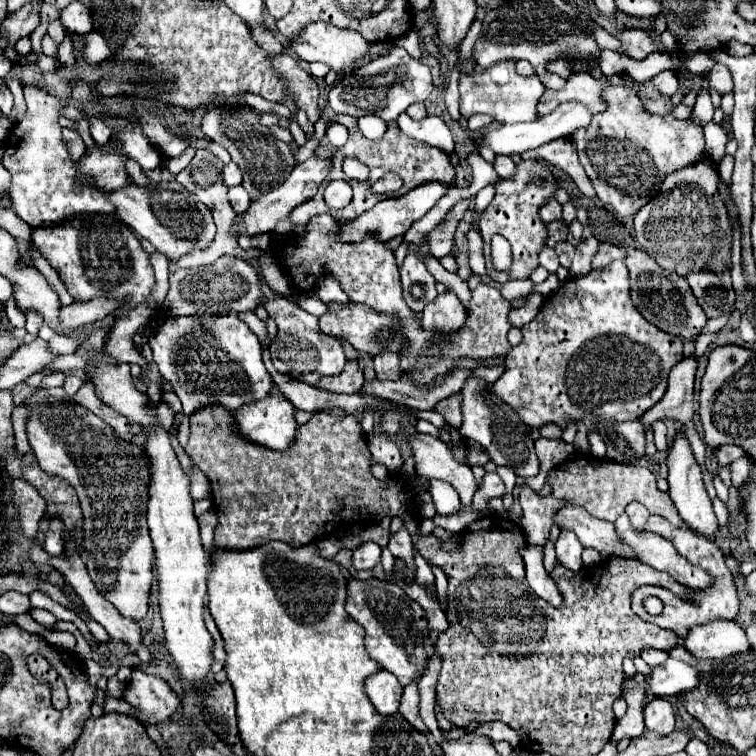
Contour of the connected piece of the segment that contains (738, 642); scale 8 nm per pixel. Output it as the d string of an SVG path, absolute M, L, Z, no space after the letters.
M715 619L707 625L691 627L683 647L695 659L723 659L733 653L751 651L747 633L735 619Z

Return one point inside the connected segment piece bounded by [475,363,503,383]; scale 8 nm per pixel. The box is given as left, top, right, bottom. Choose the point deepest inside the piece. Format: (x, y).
(492, 375)

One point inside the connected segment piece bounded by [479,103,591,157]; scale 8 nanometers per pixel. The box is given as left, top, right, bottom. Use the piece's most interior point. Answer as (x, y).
(506, 139)

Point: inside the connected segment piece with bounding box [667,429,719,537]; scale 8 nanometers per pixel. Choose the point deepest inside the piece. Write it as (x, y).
(686, 488)

